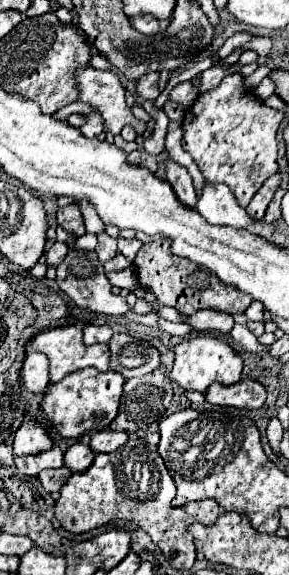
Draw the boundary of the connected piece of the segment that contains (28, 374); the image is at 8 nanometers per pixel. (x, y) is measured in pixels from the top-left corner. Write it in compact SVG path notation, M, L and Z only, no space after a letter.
M29 351L25 355L25 361L23 361L23 367L21 367L21 377L23 377L23 383L25 387L31 391L31 393L45 393L47 389L47 383L49 383L49 371L47 371L47 357L45 355L39 355L35 351Z

